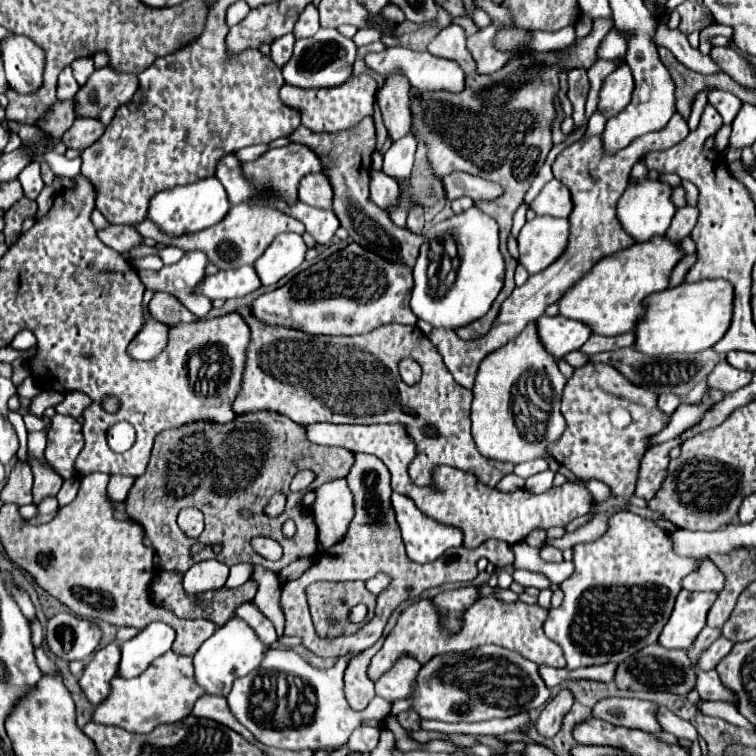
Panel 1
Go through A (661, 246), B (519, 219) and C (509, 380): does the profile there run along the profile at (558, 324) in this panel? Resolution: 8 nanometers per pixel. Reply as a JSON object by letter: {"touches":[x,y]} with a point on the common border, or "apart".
{"A":{"touches":[578,321]},"B":"apart","C":{"touches":[542,342]}}

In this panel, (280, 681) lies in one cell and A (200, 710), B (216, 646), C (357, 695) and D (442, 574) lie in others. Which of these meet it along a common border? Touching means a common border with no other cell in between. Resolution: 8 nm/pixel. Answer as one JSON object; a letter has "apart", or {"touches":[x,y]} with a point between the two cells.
{"A":{"touches":[240,722]},"B":{"touches":[249,673]},"C":{"touches":[344,692]},"D":{"touches":[348,653]}}

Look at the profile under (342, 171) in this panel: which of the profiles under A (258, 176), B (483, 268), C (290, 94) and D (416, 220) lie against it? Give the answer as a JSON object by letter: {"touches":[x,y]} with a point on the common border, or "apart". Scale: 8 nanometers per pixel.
{"A":{"touches":[312,151]},"B":{"touches":[419,252]},"C":{"touches":[335,131]},"D":{"touches":[412,231]}}

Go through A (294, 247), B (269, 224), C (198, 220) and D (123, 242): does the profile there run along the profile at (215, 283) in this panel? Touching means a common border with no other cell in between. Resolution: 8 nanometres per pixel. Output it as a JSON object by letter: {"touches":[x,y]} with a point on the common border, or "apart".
{"A":{"touches":[257,273]},"B":{"touches":[236,268]},"C":"apart","D":"apart"}

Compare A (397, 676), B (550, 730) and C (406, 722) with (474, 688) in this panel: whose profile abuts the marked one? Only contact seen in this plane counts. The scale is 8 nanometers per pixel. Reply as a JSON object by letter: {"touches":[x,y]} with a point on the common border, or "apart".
{"A":{"touches":[414,689]},"B":{"touches":[546,702]},"C":{"touches":[414,711]}}

